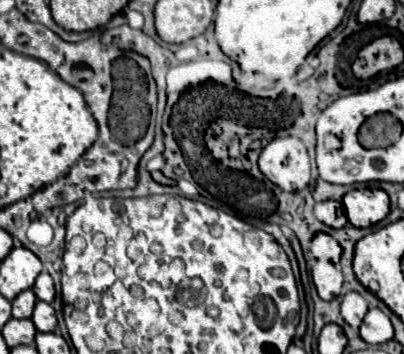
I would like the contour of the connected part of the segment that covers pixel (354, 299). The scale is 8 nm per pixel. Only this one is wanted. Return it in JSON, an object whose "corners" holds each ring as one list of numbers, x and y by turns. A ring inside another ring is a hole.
{"corners":[[347,292,343,296,343,302,341,302,341,316,345,318,345,322,351,326,351,328,359,328,359,324,363,322,365,314,369,312,369,308,380,309,380,299,376,300,376,295,372,293,374,297,374,306,370,305,366,298,359,292]]}

